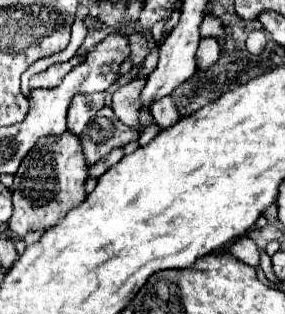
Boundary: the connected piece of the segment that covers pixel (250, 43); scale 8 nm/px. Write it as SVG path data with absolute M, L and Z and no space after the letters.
M253 30L247 38L247 52L251 56L259 56L263 54L265 50L265 44L267 44L267 38L265 38L265 32L263 30Z

